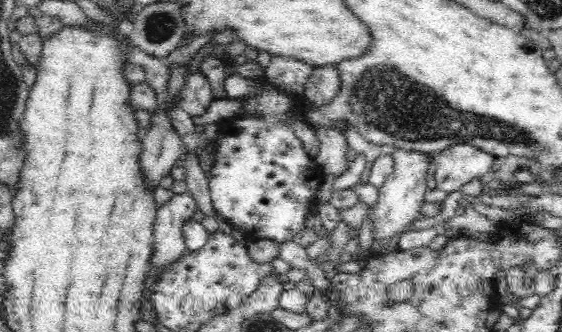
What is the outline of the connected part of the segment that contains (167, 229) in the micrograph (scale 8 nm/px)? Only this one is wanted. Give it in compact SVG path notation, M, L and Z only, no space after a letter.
M188 190L173 194L158 208L153 225L154 253L149 283L155 280L159 268L167 266L169 262L177 260L179 254L183 254L186 248L181 233L183 223L189 221L197 209L197 203Z

